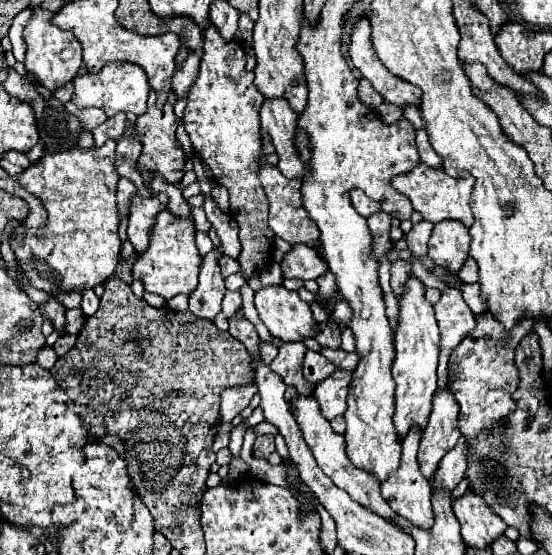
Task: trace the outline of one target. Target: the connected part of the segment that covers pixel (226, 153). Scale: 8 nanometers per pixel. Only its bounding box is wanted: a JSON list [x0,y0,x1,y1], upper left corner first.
[182,23,274,279]

